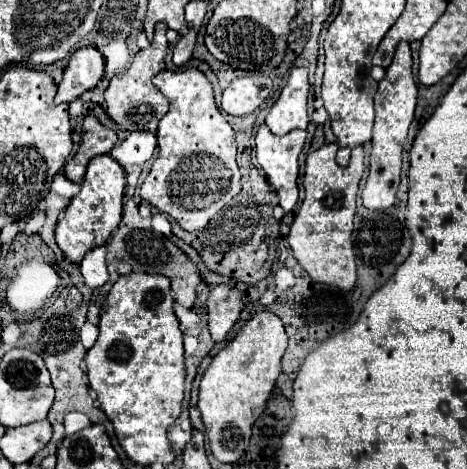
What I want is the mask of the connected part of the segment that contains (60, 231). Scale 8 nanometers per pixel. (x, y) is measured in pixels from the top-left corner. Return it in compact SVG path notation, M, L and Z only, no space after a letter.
M104 154L90 160L82 182L82 190L70 200L64 218L56 226L56 244L70 262L80 264L88 250L106 244L112 230L120 224L122 218L124 186L126 186L126 172L112 156Z

